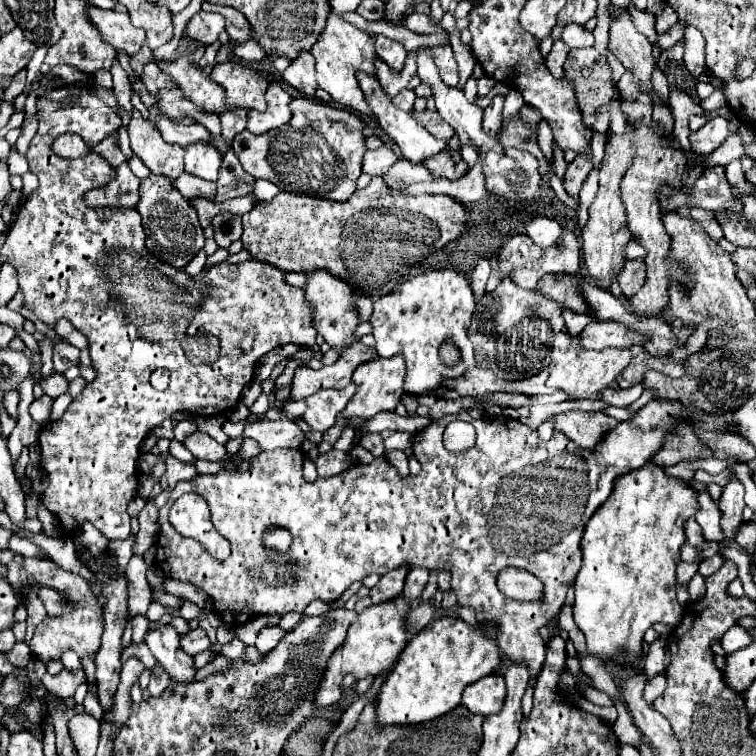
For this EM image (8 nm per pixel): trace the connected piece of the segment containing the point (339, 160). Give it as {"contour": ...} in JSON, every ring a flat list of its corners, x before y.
{"contour":[[293,97,291,111,293,111,291,121,283,125,283,129,271,129,271,133,263,133,263,135,253,135,251,131,245,129,243,133,239,133,239,137,235,137,231,147,239,157,243,169,255,179,267,179,275,183,285,193,347,201,355,191,355,183,361,175,363,153,367,151,365,135,363,135,363,129,367,127,365,121,357,113,351,113,347,109,337,109,321,101,311,101,307,97]]}

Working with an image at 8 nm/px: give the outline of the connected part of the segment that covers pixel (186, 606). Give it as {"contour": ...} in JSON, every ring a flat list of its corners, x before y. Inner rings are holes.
{"contour":[[183,599,183,603,181,603,181,609,179,609,179,615,183,617,183,619,187,619,187,621,191,621,191,619,197,619,199,621,199,625,207,631,207,635,210,639,210,649,215,650,217,646,217,637,216,637,216,629,213,628,209,621,207,621,207,615,205,615,205,611,201,609,201,607,197,607,195,603,191,603,189,599]]}

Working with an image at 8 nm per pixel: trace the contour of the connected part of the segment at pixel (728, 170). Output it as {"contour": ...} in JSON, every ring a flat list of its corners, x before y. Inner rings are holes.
{"contour":[[731,161,725,167,725,175,727,175,731,185,737,185,743,193,751,193,753,195,753,185,745,181,745,175,743,175,743,169,741,169,741,161]]}

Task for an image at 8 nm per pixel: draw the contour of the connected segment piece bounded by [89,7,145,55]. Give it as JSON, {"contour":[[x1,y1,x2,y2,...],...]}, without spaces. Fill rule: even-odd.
{"contour":[[95,7,95,9,89,9,89,17,103,33,103,39,111,43,117,51,125,49,129,55,135,55,145,43,143,29,133,27,127,13,105,11,105,9]]}

